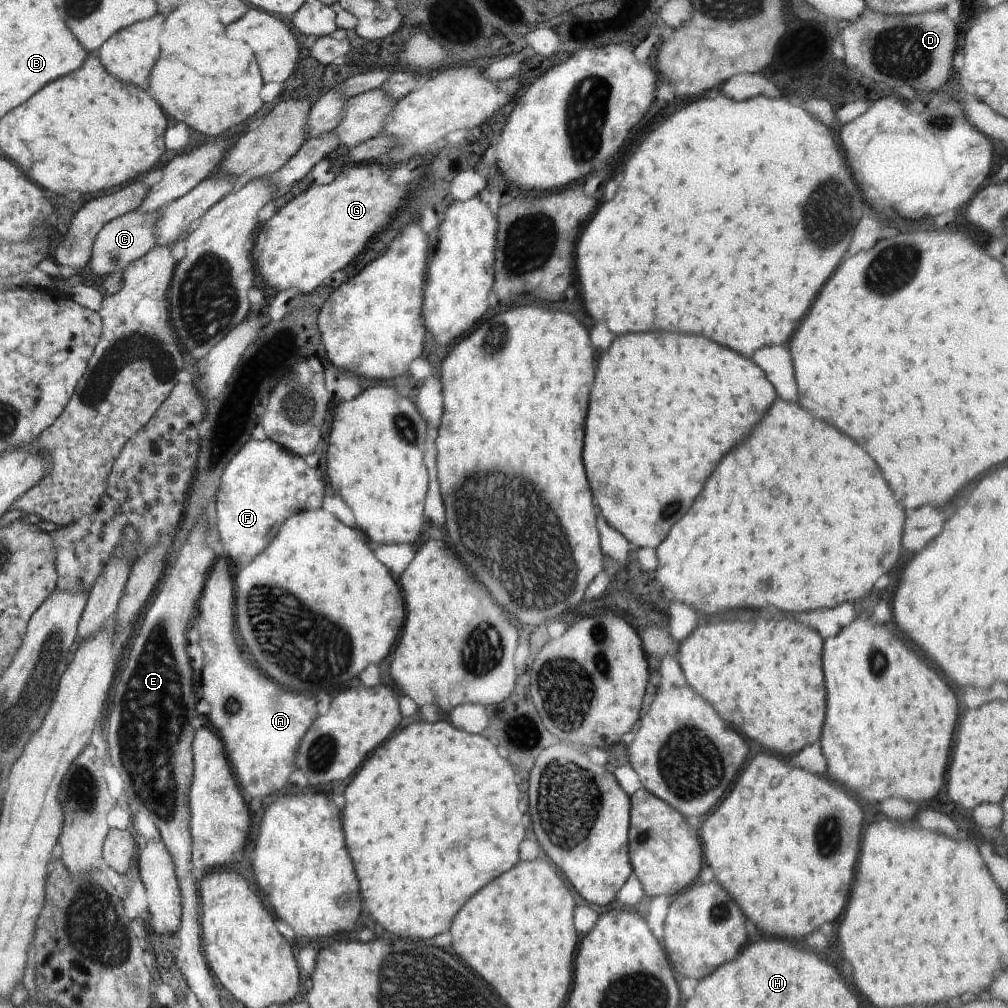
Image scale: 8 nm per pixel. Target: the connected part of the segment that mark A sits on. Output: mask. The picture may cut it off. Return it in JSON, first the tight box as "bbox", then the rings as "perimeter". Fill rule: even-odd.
{"bbox":[195,562,316,798],"perimeter":[[[216,562],[206,576],[202,597],[196,609],[195,626],[200,630],[200,646],[204,650],[204,668],[202,668],[202,692],[204,700],[210,705],[208,726],[220,735],[224,742],[225,756],[232,767],[238,786],[245,798],[264,798],[282,790],[288,784],[288,778],[296,769],[295,759],[298,744],[302,736],[312,726],[316,714],[316,702],[312,698],[282,690],[280,684],[266,678],[252,662],[242,658],[242,650],[234,638],[234,582],[228,570],[218,570]]]}

